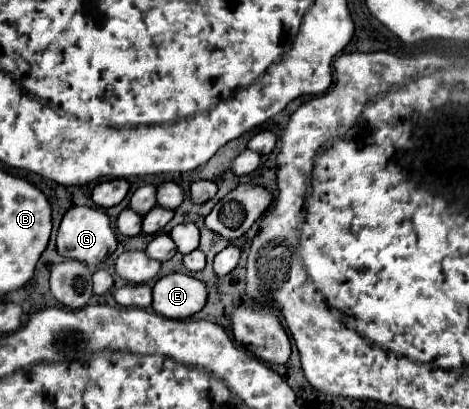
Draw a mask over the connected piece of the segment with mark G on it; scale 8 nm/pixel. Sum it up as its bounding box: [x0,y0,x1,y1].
[57,207,117,265]

